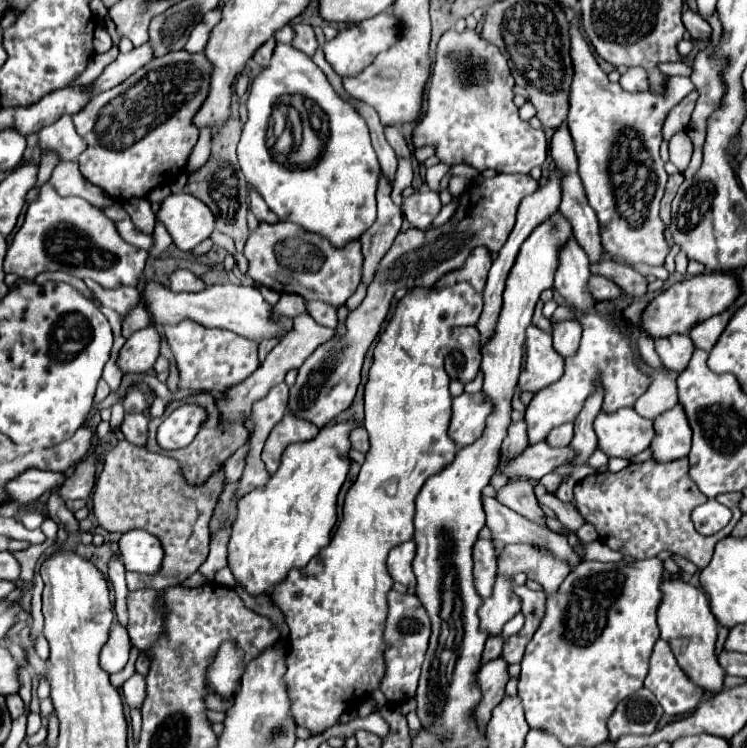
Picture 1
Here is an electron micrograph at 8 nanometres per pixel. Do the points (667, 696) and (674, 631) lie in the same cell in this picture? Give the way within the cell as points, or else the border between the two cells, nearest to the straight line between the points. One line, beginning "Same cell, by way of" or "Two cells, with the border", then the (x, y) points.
Two cells, with the border (660, 638), (666, 640), (684, 674), (696, 686), (699, 686), (700, 690), (703, 690), (706, 695)

